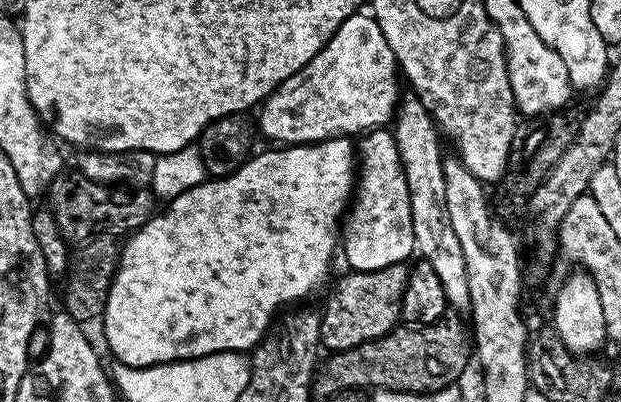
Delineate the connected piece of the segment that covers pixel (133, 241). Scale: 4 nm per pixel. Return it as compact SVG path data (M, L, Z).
M348 136L333 137L329 141L315 141L312 145L269 147L266 153L254 152L230 177L203 180L170 200L167 205L169 209L163 210L158 217L150 216L144 225L130 232L129 242L121 245L121 259L117 263L117 274L113 277L103 314L105 341L110 351L122 361L120 364L126 369L146 369L152 365L170 365L172 361L187 361L191 357L206 357L212 353L245 353L259 344L282 310L294 303L304 302L301 300L312 289L319 288L329 273L333 252L336 249L338 252L339 222L346 216L347 206L355 192L355 145L349 141L352 140Z

